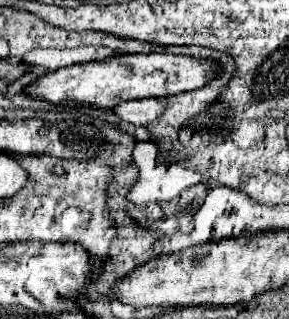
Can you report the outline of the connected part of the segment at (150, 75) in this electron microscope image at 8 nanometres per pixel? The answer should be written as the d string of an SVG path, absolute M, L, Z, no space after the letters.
M117 54L105 60L93 60L85 64L73 64L47 72L37 78L23 92L31 98L47 100L51 104L63 104L67 100L87 104L91 108L113 108L125 100L141 98L167 98L179 92L195 90L215 76L215 62L173 54Z

